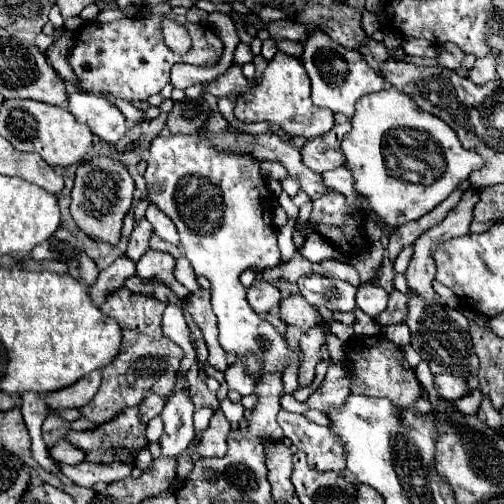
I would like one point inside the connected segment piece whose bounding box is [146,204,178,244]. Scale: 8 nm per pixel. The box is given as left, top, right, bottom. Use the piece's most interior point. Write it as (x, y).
(163, 226)

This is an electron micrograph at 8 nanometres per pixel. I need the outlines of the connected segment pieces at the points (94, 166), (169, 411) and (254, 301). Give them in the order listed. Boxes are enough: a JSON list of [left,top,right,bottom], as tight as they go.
[[70,156,134,246],[160,392,194,456],[248,280,282,316]]

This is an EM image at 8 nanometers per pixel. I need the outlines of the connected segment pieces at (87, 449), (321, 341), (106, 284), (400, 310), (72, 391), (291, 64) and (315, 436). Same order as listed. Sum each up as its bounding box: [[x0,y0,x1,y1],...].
[[66,408,148,464],[300,324,328,386],[90,258,134,300],[376,290,408,328],[44,372,102,408],[240,52,334,140],[278,410,346,472]]

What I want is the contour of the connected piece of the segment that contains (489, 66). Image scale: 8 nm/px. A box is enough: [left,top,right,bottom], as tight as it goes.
[466,56,498,84]

